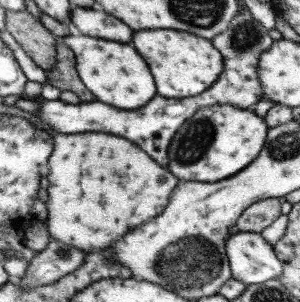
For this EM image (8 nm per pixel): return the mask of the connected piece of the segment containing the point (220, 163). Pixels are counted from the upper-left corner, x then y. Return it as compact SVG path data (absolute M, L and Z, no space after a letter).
M230 105L202 107L202 111L194 113L194 117L184 121L174 133L167 147L168 161L165 168L178 180L214 183L226 179L244 169L258 155L266 139L268 128L263 118L256 116L253 108Z

